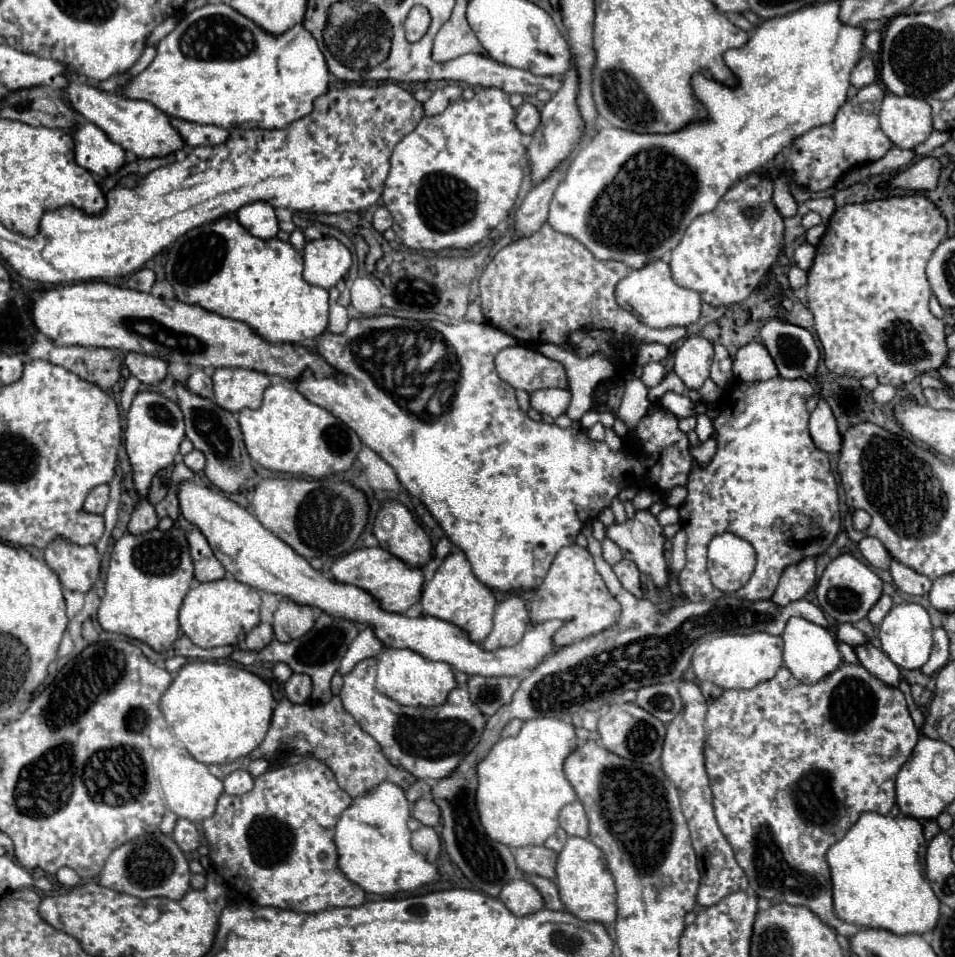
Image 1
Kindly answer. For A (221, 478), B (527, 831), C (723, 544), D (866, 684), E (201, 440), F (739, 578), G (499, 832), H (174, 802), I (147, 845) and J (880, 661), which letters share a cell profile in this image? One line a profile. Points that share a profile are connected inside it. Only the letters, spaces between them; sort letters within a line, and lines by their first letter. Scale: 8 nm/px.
A E
B G
C F
D
H
I
J

